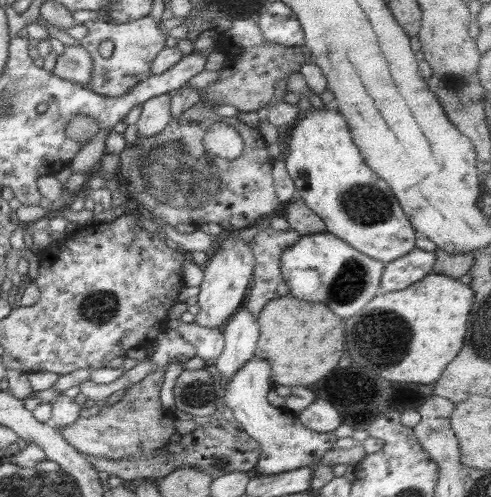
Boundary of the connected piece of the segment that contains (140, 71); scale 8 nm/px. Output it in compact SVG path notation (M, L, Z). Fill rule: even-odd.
M146 16L142 20L127 22L126 24L114 24L104 22L104 19L88 20L84 23L87 33L80 39L80 44L88 50L93 58L93 71L87 86L96 94L118 98L128 94L139 82L151 77L151 66L158 53L165 47L166 30L158 27L157 21L152 16ZM111 40L114 51L108 58L103 58L98 51L102 41Z

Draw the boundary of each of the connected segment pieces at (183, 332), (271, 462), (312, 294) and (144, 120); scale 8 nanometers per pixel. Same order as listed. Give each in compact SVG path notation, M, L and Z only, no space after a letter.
M170 320L170 329L176 330L190 344L196 347L197 355L203 360L216 360L224 350L225 340L221 328L204 328L196 323Z
M254 355L250 357L240 370L233 374L221 395L221 400L235 416L235 420L254 439L260 443L261 455L254 473L275 475L281 472L312 467L321 463L325 452L336 448L337 438L334 432L314 432L299 421L298 414L288 407L276 408L266 397L275 388L272 382L272 368L268 361Z
M328 232L301 235L281 256L281 273L292 294L308 302L324 302L332 312L348 318L364 308L381 292L381 276L386 263L374 260L351 248L344 240Z
M172 92L153 96L143 102L143 109L137 121L138 136L154 137L162 132L173 118L171 113Z

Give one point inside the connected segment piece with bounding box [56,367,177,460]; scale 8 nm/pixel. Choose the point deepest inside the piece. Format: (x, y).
(137, 423)

